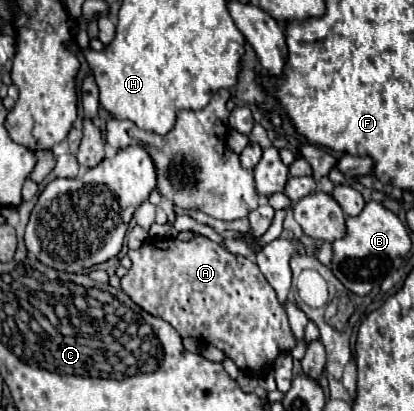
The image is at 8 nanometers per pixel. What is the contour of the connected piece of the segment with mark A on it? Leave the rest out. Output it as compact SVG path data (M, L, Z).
M193 237L189 241L179 239L151 239L137 251L129 251L133 261L127 275L121 279L121 289L147 313L171 323L171 327L185 339L193 337L201 343L211 343L221 349L233 363L249 375L265 375L269 363L285 351L291 351L297 341L291 333L287 313L275 297L273 287L259 271L257 263L247 257L225 251L219 243L207 237Z

